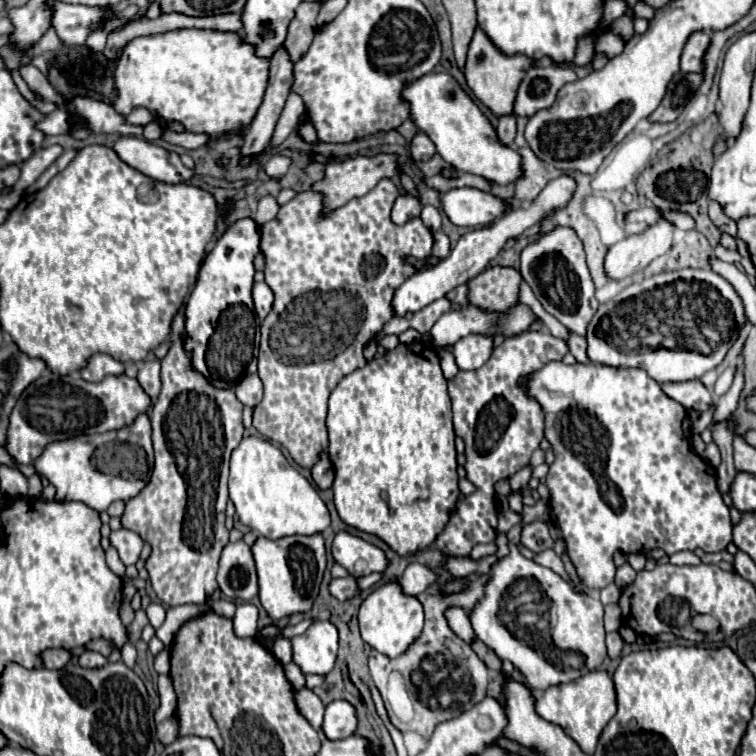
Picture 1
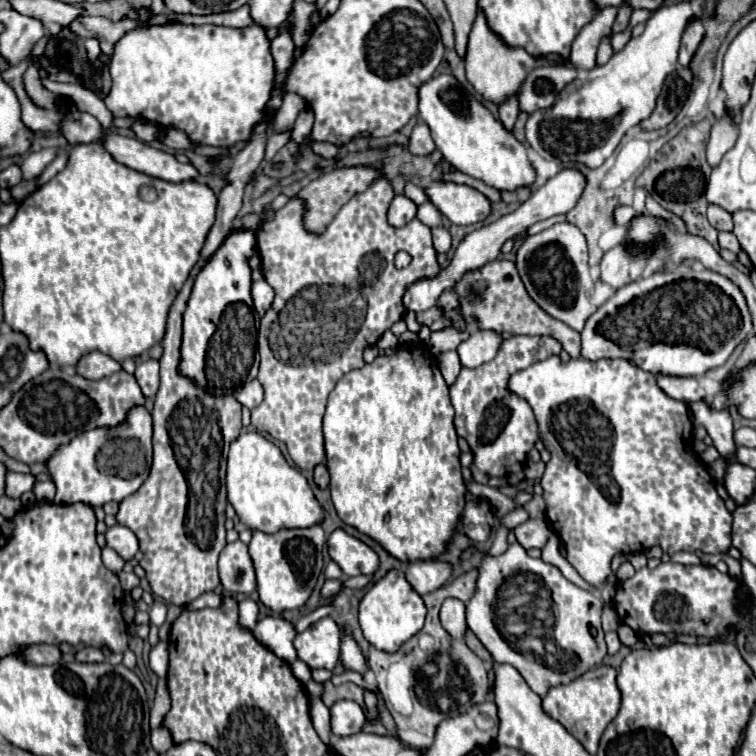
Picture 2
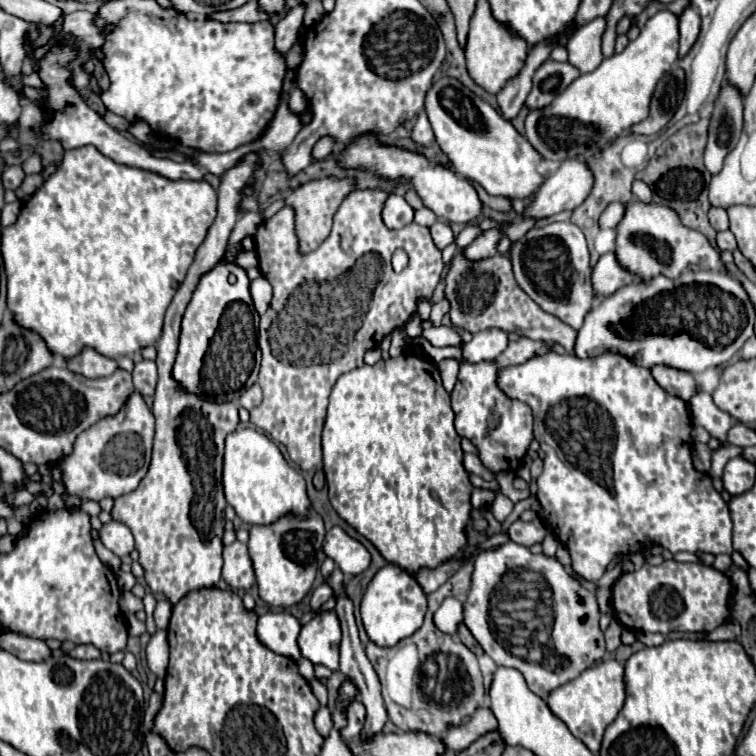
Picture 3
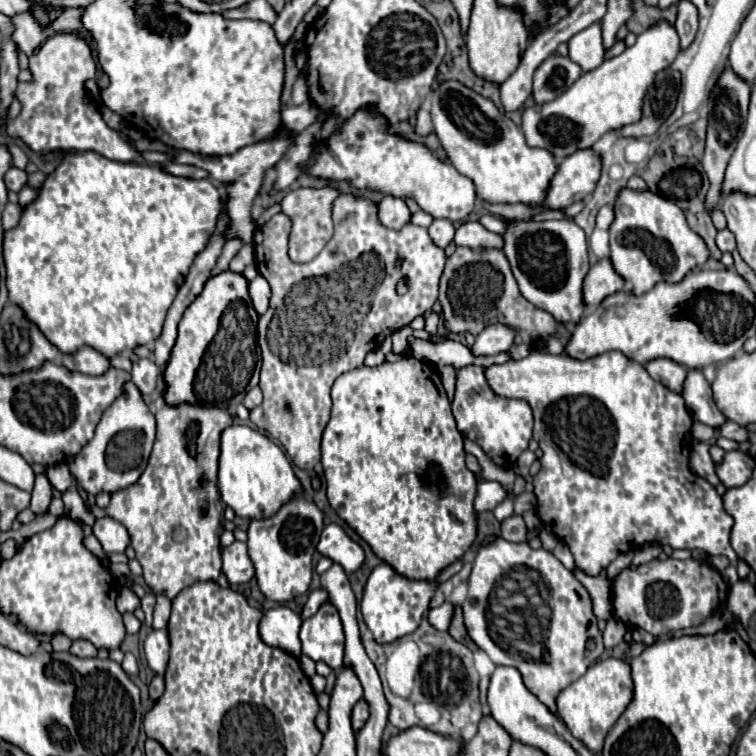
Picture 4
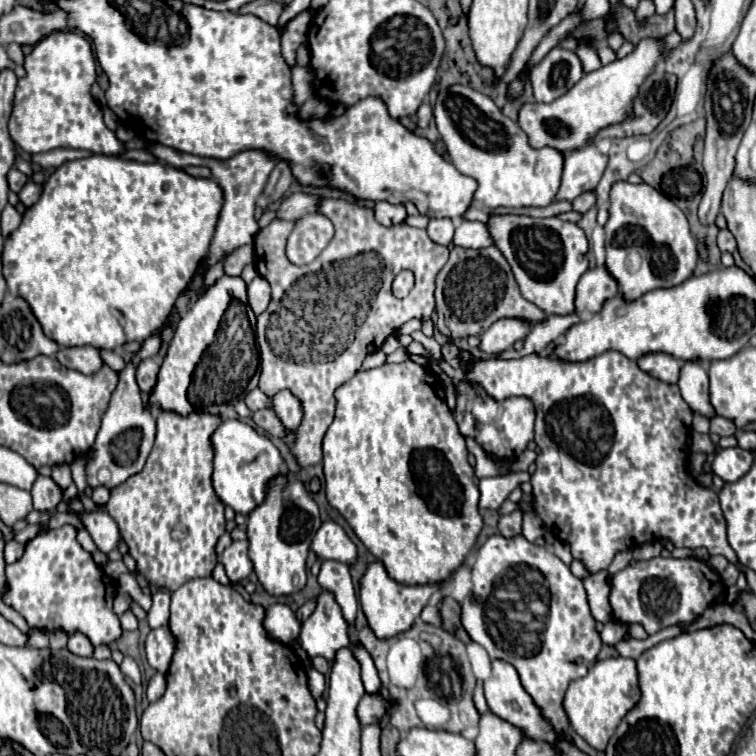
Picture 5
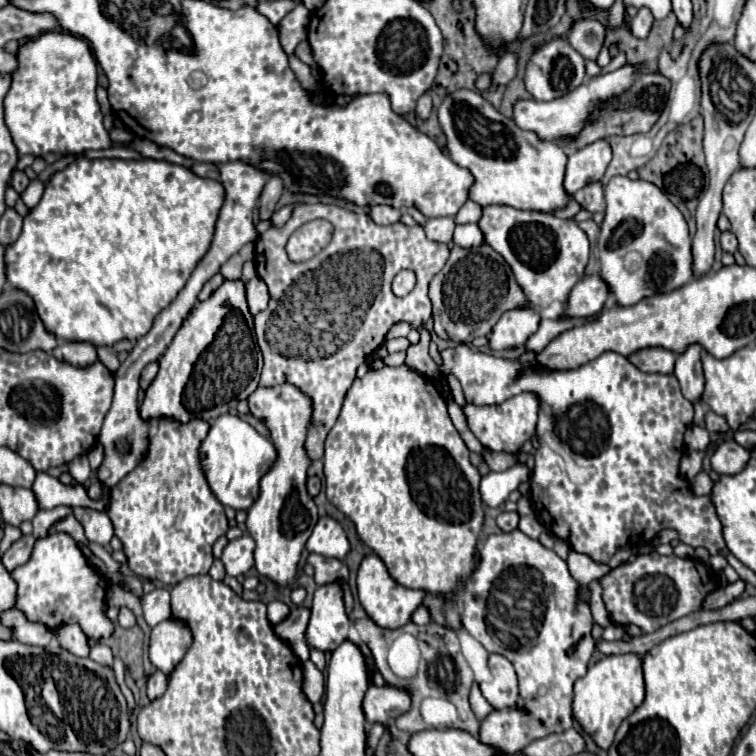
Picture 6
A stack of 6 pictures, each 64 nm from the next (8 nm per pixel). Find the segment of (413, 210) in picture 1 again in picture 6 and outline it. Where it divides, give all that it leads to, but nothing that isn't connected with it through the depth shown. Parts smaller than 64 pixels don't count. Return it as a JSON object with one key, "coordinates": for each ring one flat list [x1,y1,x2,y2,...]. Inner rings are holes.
{"coordinates":[[378,204,378,206,372,206,372,208,370,208,370,216,372,216,372,220,374,220,376,224,386,226,386,224,394,224,394,222,398,222,400,216,402,216,402,212,396,210,396,208,392,208,392,206]]}

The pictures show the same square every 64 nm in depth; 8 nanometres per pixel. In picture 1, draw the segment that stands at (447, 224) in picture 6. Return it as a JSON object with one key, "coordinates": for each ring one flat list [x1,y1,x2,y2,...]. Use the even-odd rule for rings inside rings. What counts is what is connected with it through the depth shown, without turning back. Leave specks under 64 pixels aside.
{"coordinates":[[436,232,434,234,434,248,432,248,432,256,436,256,436,258,446,258,450,254,450,240,448,240,448,236,446,234,442,234,442,232]]}

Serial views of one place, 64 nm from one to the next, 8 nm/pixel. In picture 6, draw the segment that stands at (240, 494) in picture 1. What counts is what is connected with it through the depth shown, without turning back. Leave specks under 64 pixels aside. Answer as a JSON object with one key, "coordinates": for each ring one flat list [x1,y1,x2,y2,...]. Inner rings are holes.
{"coordinates":[[224,414,214,420,206,440,200,446,202,466,214,496,234,510,248,510,260,494,260,478,276,462,276,448,270,438,258,434,248,422,238,416]]}

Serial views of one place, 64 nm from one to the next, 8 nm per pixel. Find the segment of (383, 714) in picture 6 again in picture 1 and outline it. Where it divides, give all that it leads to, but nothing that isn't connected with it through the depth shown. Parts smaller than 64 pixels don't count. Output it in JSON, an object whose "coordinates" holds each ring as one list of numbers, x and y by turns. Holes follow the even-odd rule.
{"coordinates":[[336,700,326,706,324,720,322,720,322,734,328,740,342,740,346,736,352,736,356,730,356,712,354,708,344,702]]}

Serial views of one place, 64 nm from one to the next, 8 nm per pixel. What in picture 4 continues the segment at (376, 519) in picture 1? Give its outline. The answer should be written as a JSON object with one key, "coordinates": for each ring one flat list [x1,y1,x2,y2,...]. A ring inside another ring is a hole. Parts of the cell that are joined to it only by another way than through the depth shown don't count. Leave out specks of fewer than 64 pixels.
{"coordinates":[[404,354,396,362,384,362,380,366,368,368,356,368,352,372,346,372,340,376,332,386,332,414,330,422,322,436,322,466,324,476,328,484,328,500,330,506,338,512,342,520,348,522,350,528,354,528,376,552,380,560,390,564,398,574,410,578,410,580,434,580,448,564,456,562,474,542,476,538,476,514,474,514,474,496,476,496,476,476,466,468,464,464,464,446,462,446,462,434,456,428,450,400,442,388,440,374,434,364,416,360,412,354]]}

